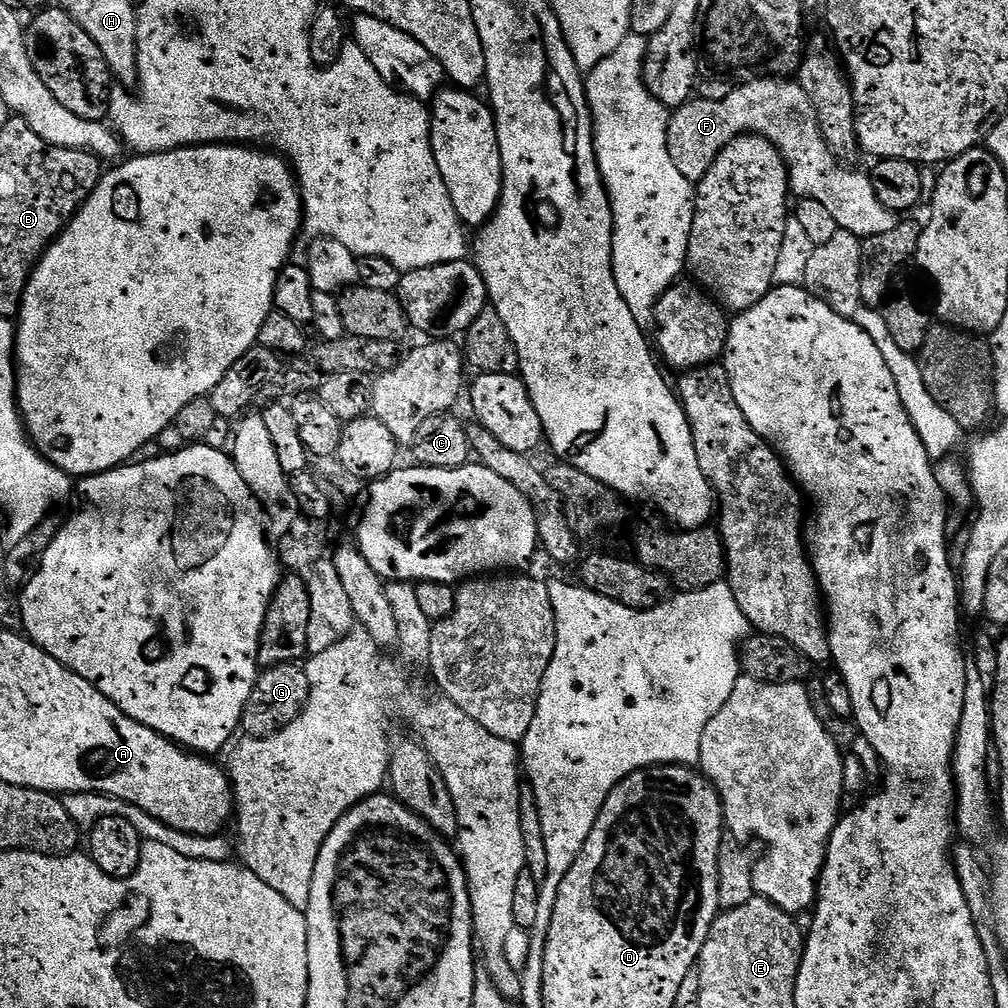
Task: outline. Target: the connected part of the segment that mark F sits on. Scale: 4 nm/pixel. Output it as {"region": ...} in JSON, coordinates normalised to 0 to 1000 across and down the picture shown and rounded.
{"region":[[[786,77],[762,78],[766,79],[746,79],[735,87],[734,84],[727,86],[726,91],[715,99],[688,97],[666,112],[663,148],[677,177],[692,181],[700,169],[704,169],[714,150],[733,135],[759,135],[778,155],[785,193],[815,200],[815,204],[823,207],[834,230],[856,236],[887,228],[890,211],[875,202],[867,190],[864,174],[860,170],[844,171],[833,156],[822,149],[810,119],[808,105],[804,97],[800,97],[800,89]]]}

